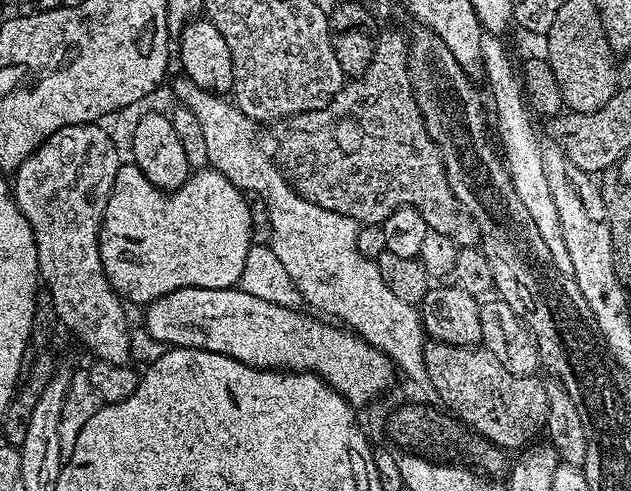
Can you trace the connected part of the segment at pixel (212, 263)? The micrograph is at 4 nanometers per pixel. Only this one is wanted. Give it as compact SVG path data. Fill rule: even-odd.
M133 163L120 164L99 235L101 263L109 283L124 302L132 301L140 307L180 291L234 290L245 267L245 255L249 255L253 244L251 209L246 199L244 190L210 167L192 172L181 188L164 191L149 183Z

